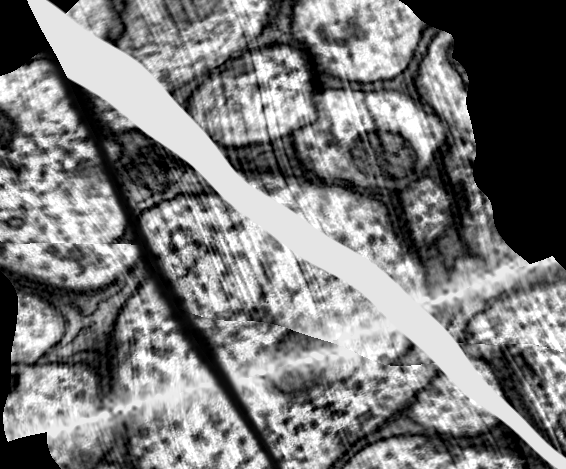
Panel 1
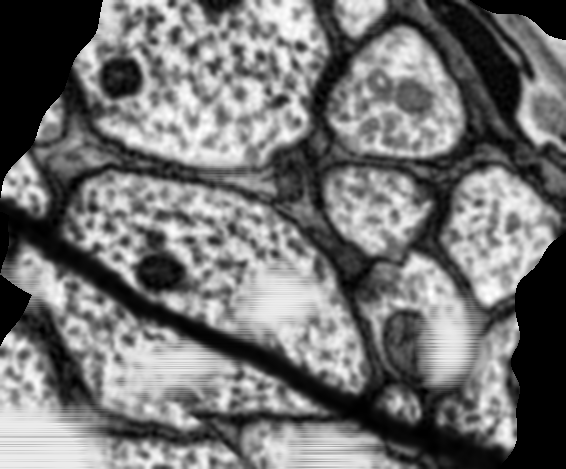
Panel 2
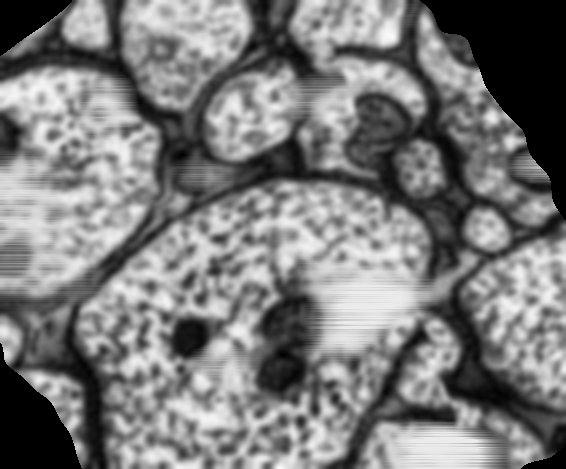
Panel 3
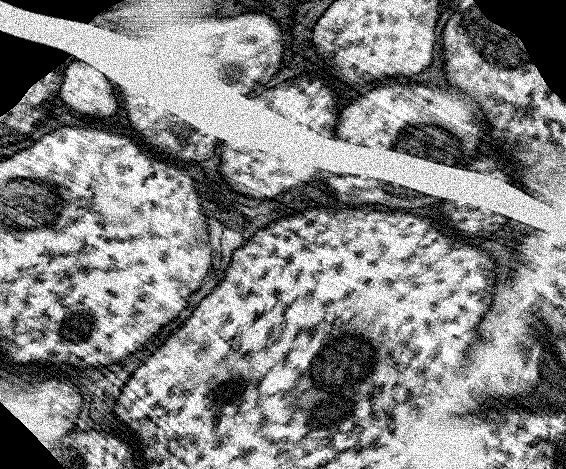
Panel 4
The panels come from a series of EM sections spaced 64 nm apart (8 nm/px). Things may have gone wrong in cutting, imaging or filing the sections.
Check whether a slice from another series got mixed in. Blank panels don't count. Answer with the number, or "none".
none

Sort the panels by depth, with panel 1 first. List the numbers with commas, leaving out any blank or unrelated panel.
1, 2, 3, 4

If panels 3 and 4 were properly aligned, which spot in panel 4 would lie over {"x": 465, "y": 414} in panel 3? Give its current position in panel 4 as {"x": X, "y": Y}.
{"x": 555, "y": 423}

